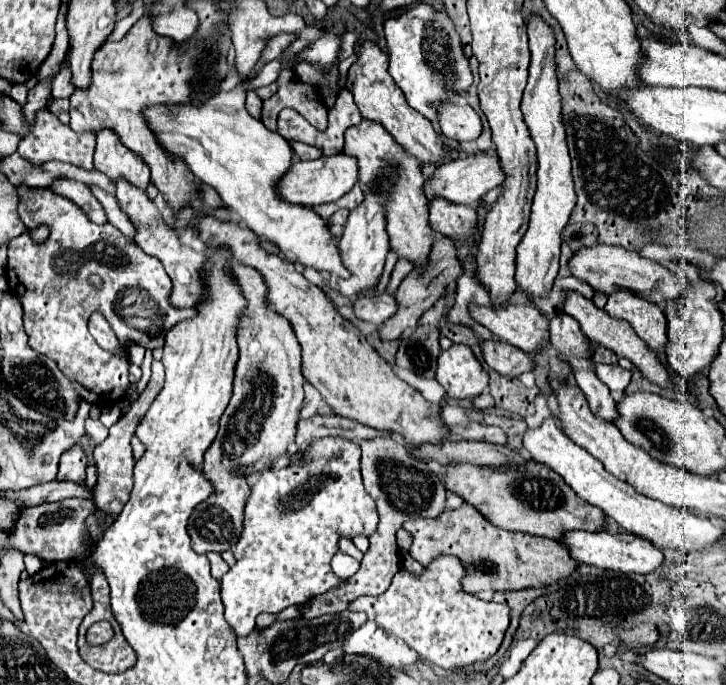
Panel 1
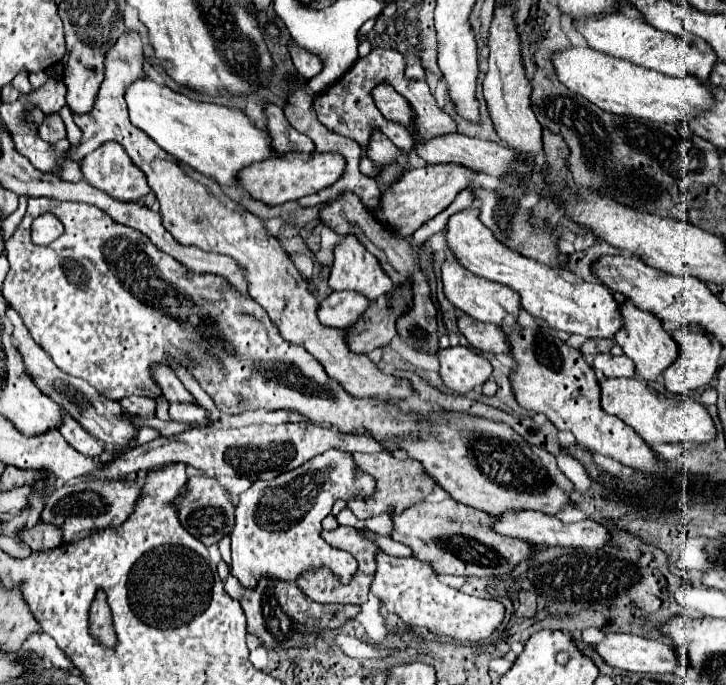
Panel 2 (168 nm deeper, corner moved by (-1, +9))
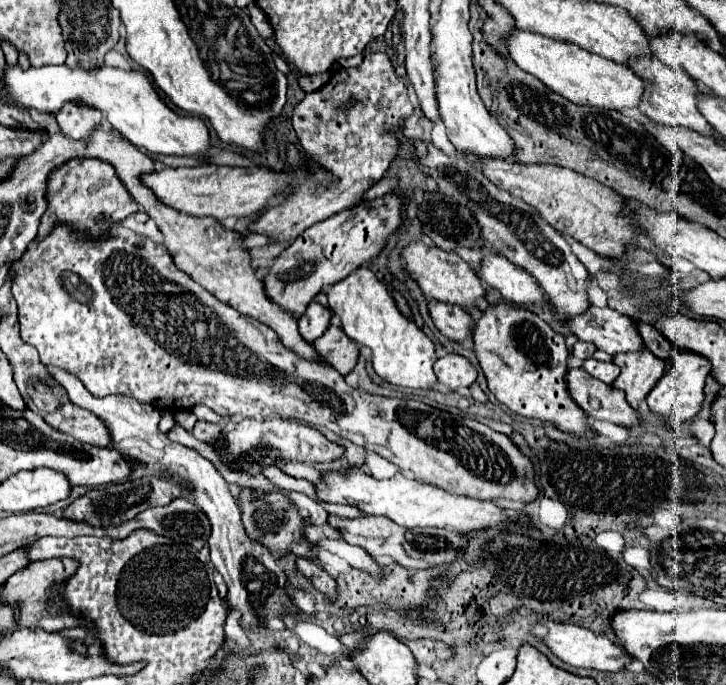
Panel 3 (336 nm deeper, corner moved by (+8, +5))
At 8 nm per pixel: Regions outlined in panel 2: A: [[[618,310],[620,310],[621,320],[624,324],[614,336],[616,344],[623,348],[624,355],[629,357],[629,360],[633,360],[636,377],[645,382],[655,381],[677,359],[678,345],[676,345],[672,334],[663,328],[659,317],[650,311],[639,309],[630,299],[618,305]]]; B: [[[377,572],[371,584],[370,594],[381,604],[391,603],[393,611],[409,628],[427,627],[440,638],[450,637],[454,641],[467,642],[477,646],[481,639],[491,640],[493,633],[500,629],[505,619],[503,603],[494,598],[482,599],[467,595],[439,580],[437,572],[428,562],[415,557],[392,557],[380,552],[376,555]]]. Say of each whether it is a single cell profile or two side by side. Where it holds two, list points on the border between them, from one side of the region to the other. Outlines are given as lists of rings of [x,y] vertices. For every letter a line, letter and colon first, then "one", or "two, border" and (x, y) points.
A: one
B: one

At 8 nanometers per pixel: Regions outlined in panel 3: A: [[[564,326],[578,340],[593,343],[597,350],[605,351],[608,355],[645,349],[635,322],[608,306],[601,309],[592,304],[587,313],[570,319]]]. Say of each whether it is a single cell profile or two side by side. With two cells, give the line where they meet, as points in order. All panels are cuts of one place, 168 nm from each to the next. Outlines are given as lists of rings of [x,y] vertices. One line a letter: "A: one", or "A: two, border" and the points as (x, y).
A: one

